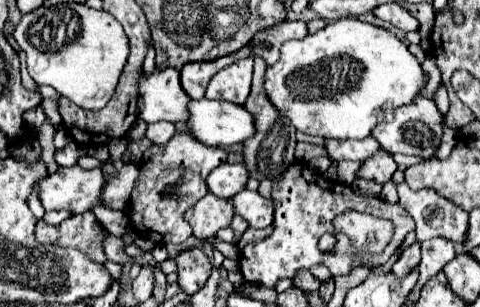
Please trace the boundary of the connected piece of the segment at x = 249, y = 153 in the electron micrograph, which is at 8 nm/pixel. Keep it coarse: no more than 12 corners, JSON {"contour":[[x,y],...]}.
{"contour":[[254,58],[244,108],[256,122],[242,142],[248,176],[276,178],[294,160],[296,128],[266,98]]}

